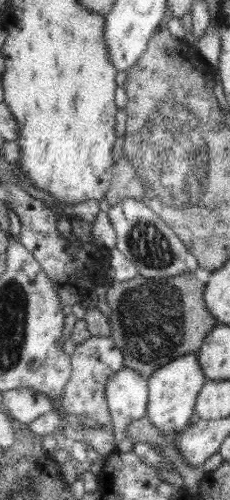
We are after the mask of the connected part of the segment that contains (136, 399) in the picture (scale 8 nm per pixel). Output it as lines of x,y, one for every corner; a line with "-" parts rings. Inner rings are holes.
121,368
107,379
105,396
114,428
116,451
129,453
134,442
125,442
126,428
132,420
147,414
147,378
129,368

